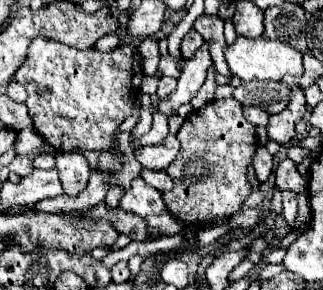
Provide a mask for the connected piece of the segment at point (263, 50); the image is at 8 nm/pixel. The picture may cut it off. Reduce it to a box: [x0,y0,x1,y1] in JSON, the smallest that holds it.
[225,38,303,82]

